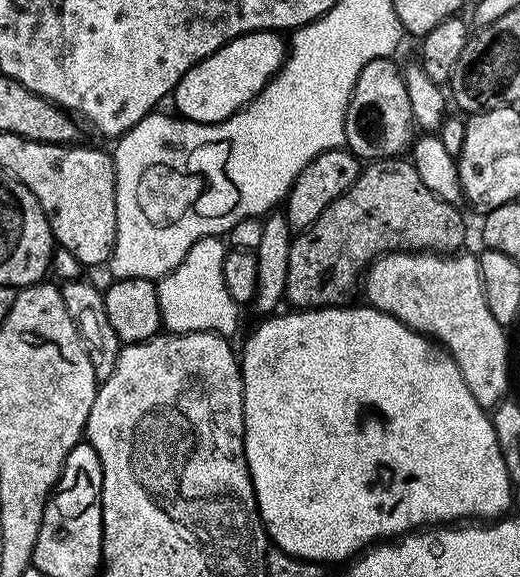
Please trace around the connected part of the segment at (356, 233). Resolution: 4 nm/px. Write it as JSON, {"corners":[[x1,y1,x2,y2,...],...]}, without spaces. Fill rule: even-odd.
{"corners":[[406,157,397,158,380,158,371,160,360,169,359,175,355,183,343,193,337,200,333,200,333,204,329,204,329,208,325,208,325,212,321,212,321,216,317,216,317,220,308,230,298,231,291,239,291,247,289,248,289,280,287,281,286,301,292,302,295,308,318,308,320,306,341,306,352,301,351,293,357,290,361,279,364,277,368,266,377,258,383,257,385,254,392,252,430,252,432,254,453,254,464,249,463,241,467,238,467,222,463,219,463,214,459,211,460,207,453,202,443,202,433,192,429,192,429,188,421,181,421,176,417,176,417,168]]}

